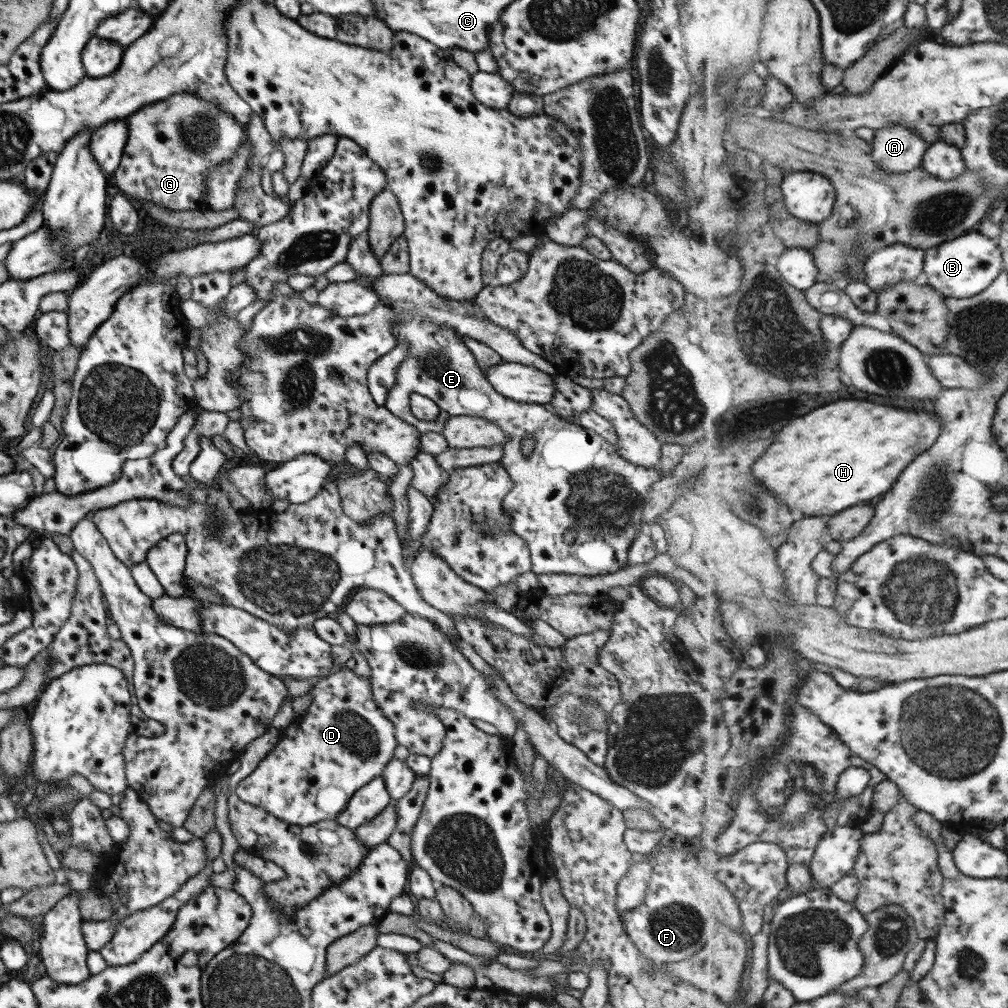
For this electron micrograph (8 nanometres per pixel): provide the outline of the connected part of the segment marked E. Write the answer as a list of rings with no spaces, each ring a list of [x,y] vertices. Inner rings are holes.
[[[412,312],[407,314],[399,314],[399,318],[395,318],[395,324],[393,324],[393,337],[397,341],[403,341],[404,345],[407,348],[407,356],[405,360],[399,362],[397,370],[395,370],[395,382],[393,386],[387,393],[385,397],[385,402],[383,407],[385,407],[393,416],[396,416],[398,419],[404,420],[405,424],[413,426],[417,430],[417,440],[420,440],[421,436],[425,436],[427,432],[435,432],[435,434],[442,434],[445,422],[449,417],[455,415],[465,415],[465,416],[474,416],[477,418],[485,419],[493,425],[497,425],[501,431],[507,437],[507,442],[502,446],[502,455],[498,460],[498,463],[503,466],[507,471],[507,474],[510,476],[510,479],[513,481],[513,488],[503,497],[502,500],[502,509],[510,516],[510,530],[515,533],[519,538],[522,538],[527,543],[527,548],[530,554],[530,571],[533,572],[536,576],[539,574],[569,574],[577,576],[603,576],[605,574],[615,573],[617,570],[626,568],[629,564],[627,560],[627,551],[628,548],[632,545],[635,535],[641,529],[646,529],[642,522],[642,508],[648,500],[648,490],[650,486],[657,481],[660,477],[660,471],[656,467],[643,467],[637,466],[621,458],[616,453],[616,448],[614,445],[611,445],[603,438],[600,438],[598,435],[594,435],[592,432],[586,431],[583,428],[576,424],[569,424],[566,419],[563,417],[558,417],[554,415],[547,407],[536,404],[527,404],[512,401],[511,399],[505,398],[502,394],[499,394],[488,382],[487,379],[481,374],[481,369],[478,368],[478,364],[475,362],[475,358],[471,351],[461,342],[461,337],[451,328],[451,326],[445,326],[445,324],[435,324],[433,320],[425,318],[425,316],[419,316],[419,314],[413,314]],[[415,393],[429,400],[433,401],[439,409],[439,414],[435,420],[430,422],[425,422],[422,420],[417,420],[410,411],[409,406],[409,395]],[[525,435],[531,435],[533,437],[533,444],[530,450],[530,453],[524,457],[521,452],[521,439]]]

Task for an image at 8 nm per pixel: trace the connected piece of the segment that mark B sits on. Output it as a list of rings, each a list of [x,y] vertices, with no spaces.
[[[973,230],[965,236],[927,249],[923,278],[945,298],[972,298],[988,291],[1004,271],[1004,255],[997,240]]]

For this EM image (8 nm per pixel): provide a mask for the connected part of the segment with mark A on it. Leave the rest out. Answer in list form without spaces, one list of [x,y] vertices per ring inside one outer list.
[[[893,125],[874,131],[873,158],[892,173],[915,171],[924,162],[930,144],[911,127]]]

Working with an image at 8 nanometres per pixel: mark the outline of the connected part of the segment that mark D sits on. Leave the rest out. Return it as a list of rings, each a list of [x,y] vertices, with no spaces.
[[[339,668],[318,680],[307,693],[313,696],[313,700],[305,714],[296,717],[292,730],[279,738],[253,772],[245,776],[233,790],[237,799],[253,808],[264,809],[281,822],[299,826],[335,819],[356,790],[380,777],[397,746],[393,725],[375,704],[370,681],[366,678],[357,676],[347,668]]]

